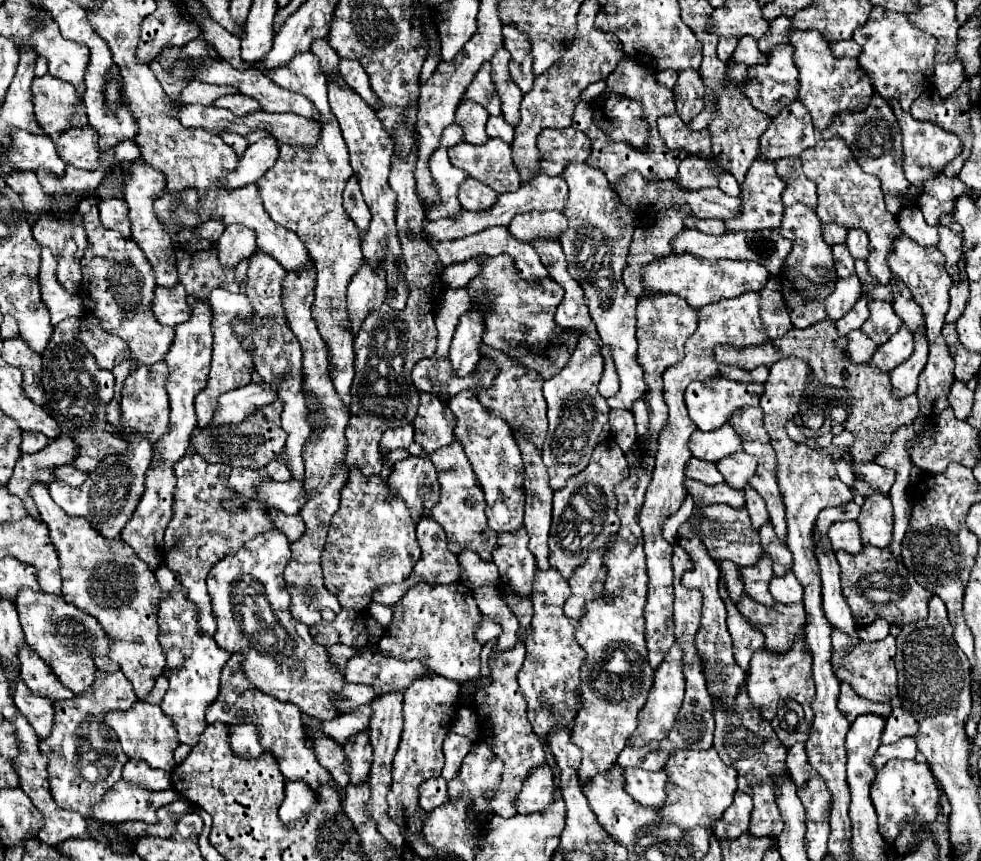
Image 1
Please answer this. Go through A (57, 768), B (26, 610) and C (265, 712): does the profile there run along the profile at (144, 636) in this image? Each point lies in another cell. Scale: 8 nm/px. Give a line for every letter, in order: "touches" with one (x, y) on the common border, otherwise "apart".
A: touches (131, 684)
B: touches (94, 618)
C: apart

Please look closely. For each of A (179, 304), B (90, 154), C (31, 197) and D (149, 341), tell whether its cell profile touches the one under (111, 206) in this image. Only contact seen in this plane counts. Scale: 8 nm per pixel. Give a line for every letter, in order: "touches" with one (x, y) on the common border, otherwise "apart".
A: apart
B: apart
C: apart
D: touches (109, 228)

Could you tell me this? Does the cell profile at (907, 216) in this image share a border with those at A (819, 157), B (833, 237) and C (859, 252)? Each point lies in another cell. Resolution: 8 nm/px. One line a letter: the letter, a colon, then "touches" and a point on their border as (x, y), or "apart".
A: touches (898, 225)
B: apart
C: apart

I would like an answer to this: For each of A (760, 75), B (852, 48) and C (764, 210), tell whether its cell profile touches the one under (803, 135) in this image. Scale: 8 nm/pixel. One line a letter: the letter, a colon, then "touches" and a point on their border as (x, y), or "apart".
A: touches (783, 108)
B: apart
C: touches (767, 158)

